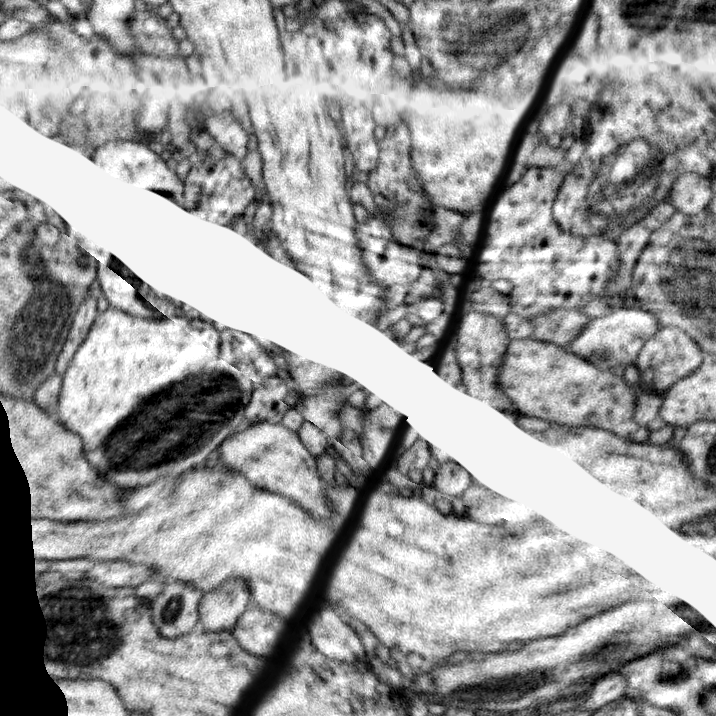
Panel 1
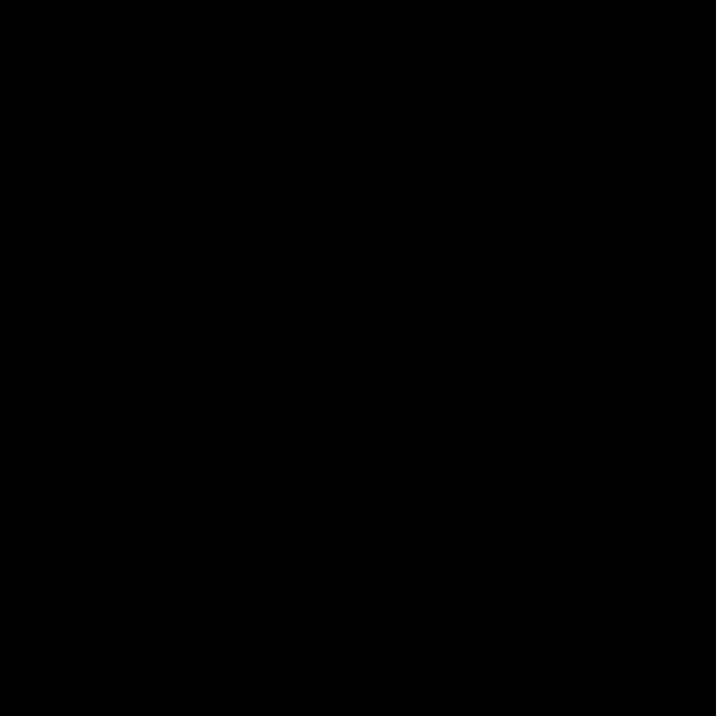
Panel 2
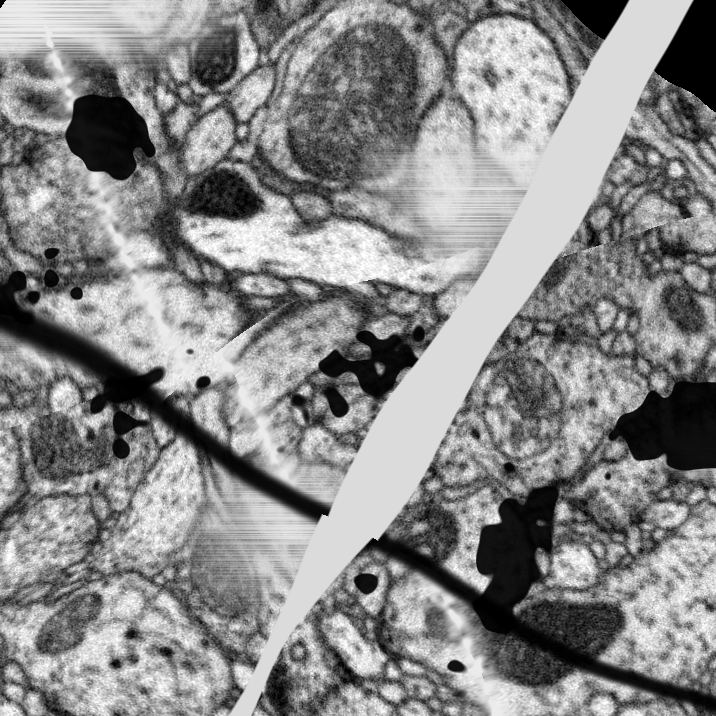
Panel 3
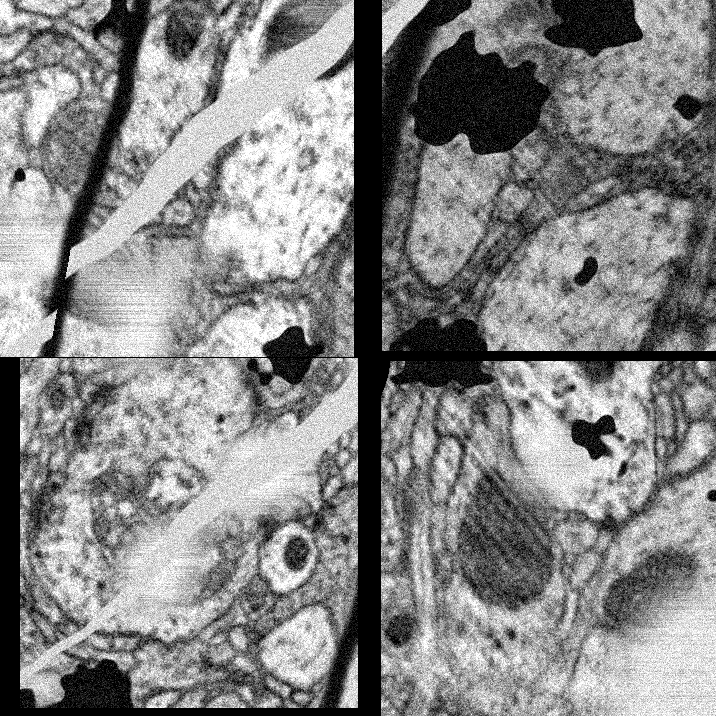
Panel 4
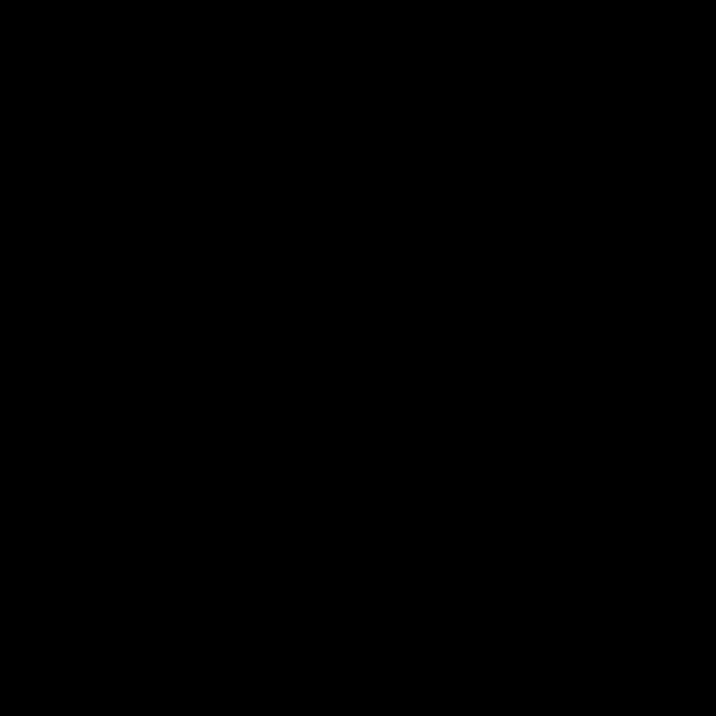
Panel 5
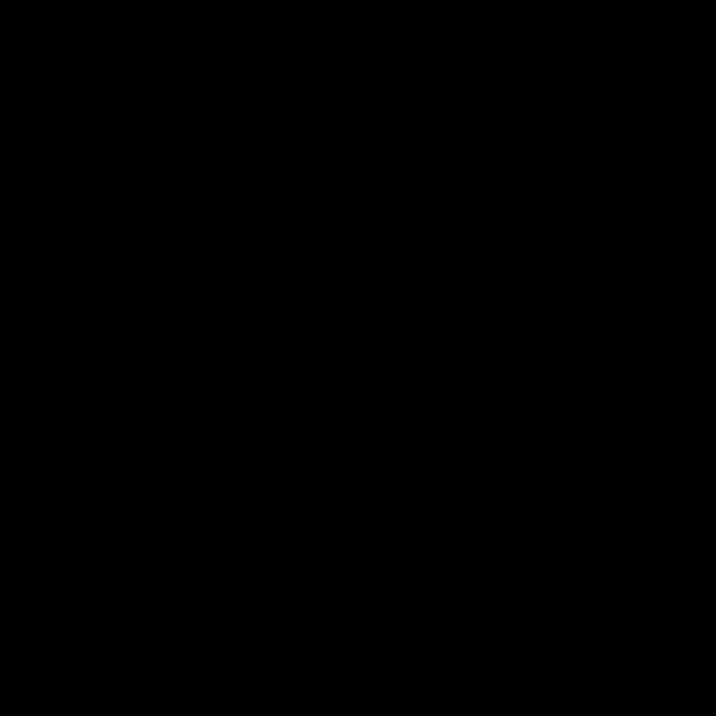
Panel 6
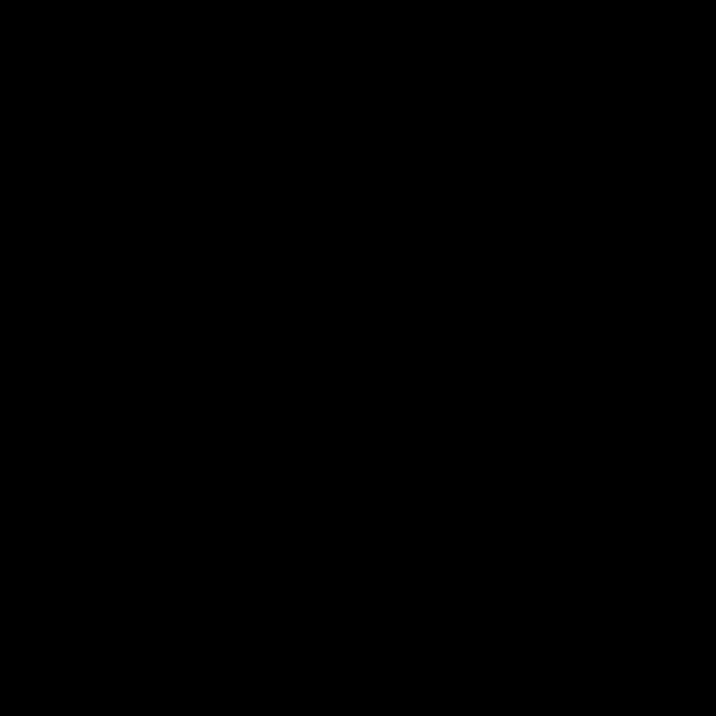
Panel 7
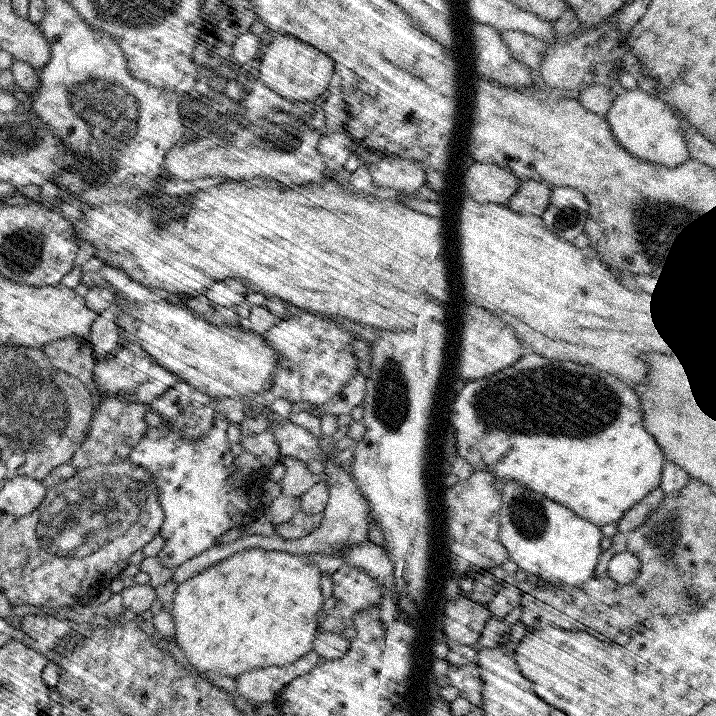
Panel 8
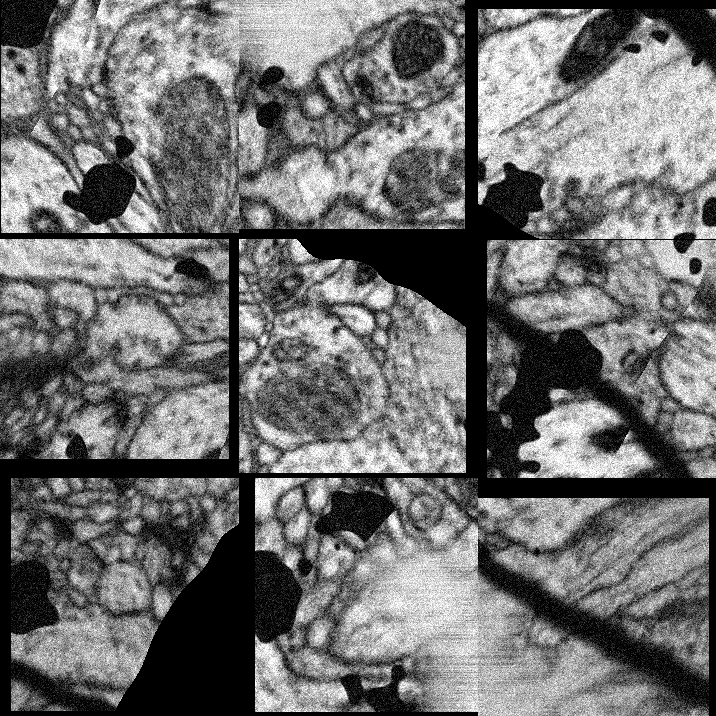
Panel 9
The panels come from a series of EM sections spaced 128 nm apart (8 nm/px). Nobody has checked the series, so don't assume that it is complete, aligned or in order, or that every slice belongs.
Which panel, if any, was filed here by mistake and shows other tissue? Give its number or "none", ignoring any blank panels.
4

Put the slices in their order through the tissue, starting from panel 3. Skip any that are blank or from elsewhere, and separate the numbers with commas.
3, 9, 8, 1

